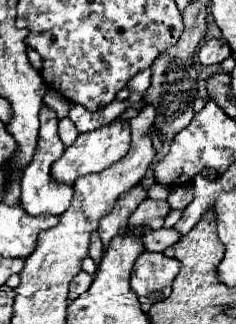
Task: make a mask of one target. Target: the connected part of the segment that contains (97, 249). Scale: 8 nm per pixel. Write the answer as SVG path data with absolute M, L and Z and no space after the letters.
M97 233L91 235L91 245L89 245L89 257L99 265L101 263L101 257L103 257L103 243L99 239Z

